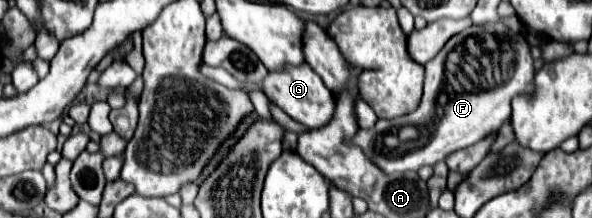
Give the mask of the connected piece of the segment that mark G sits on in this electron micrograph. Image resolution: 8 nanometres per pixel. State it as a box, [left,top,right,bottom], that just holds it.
[261,65,335,129]

